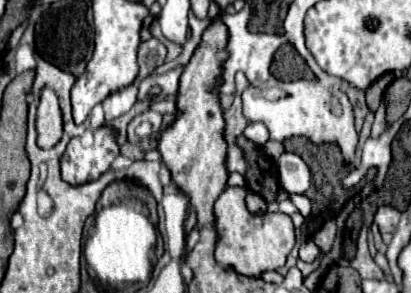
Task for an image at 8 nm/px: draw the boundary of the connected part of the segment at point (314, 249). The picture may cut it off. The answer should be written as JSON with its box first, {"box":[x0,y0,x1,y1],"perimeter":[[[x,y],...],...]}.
{"box":[300,240,318,262],"perimeter":[[[308,240],[308,242],[304,242],[302,246],[300,246],[300,260],[304,260],[304,262],[314,262],[314,258],[318,256],[318,246],[312,242],[312,240]]]}

